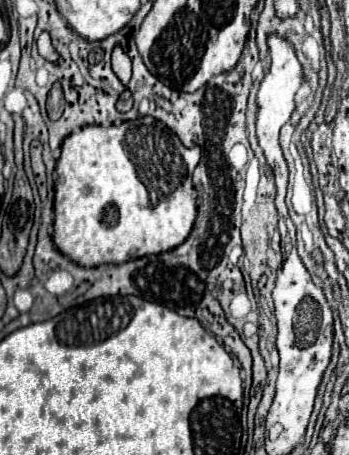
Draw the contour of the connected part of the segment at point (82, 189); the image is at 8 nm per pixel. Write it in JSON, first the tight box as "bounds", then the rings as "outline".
{"bounds":[53,116,201,268],"outline":[[[139,116],[119,126],[85,126],[65,138],[55,166],[53,242],[65,256],[83,268],[101,264],[123,264],[141,256],[161,254],[177,248],[189,236],[197,198],[191,174],[201,160],[199,146],[185,148],[181,140],[159,120]]]}

